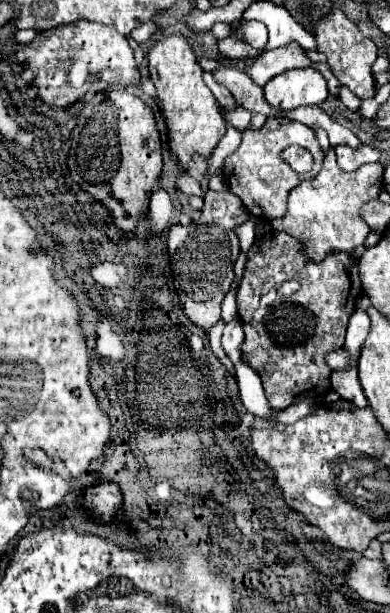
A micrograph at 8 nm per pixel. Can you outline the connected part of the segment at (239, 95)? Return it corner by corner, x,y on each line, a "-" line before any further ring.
217,69
213,73
213,77
225,85
235,101
249,109
249,111
259,111
267,117
273,117
273,115
285,115
285,111
277,109
277,107
271,107
267,101
265,101
265,95
263,95
263,87
259,85
253,85
253,81
249,81
249,75
241,73
241,71
231,71
231,69

